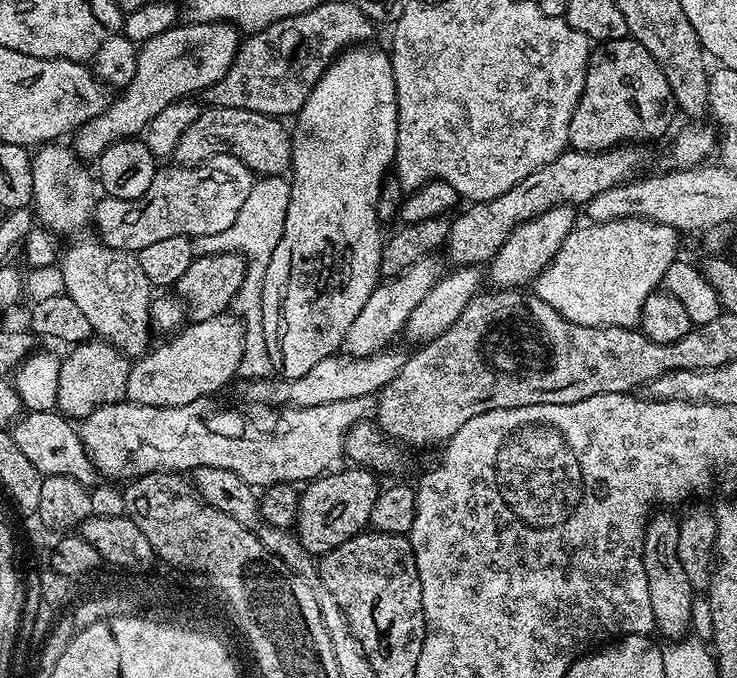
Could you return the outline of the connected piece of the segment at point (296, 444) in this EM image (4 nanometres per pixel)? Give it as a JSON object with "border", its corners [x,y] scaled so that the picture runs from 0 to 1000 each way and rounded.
{"border":[[[505,584],[442,593],[437,599],[414,602],[385,599],[376,605],[369,599],[336,599],[332,608],[326,602],[293,602],[290,591],[293,590],[281,587],[231,602],[178,593],[145,596],[113,615],[107,621],[106,636],[132,698],[153,709],[178,711],[186,702],[197,702],[205,696],[255,699],[267,690],[290,687],[296,693],[312,693],[335,714],[358,723],[368,714],[389,714],[403,711],[402,708],[422,711],[444,698],[452,689],[449,684],[467,673],[467,647],[478,624],[503,615],[507,608]]]}

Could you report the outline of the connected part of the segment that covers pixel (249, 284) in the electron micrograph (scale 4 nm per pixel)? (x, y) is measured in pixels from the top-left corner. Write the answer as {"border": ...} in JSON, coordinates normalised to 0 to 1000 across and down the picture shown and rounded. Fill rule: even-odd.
{"border":[[[345,280],[339,292],[334,292],[334,304],[323,310],[323,322],[318,322],[318,333],[301,345],[285,345],[284,348],[267,348],[263,354],[263,366],[273,378],[285,375],[301,375],[318,372],[322,378],[330,378],[334,385],[331,419],[323,428],[320,444],[315,447],[313,459],[319,462],[327,478],[345,478],[347,472],[361,472],[358,457],[358,412],[364,407],[364,388],[374,372],[374,364],[381,364],[385,351],[385,329],[388,327],[388,310],[396,296],[395,282],[385,283],[353,283]]]}

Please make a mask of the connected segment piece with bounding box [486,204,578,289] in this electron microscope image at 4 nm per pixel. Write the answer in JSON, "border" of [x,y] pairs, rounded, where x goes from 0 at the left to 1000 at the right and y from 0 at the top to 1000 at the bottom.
{"border":[[[758,301],[735,316],[730,316],[723,324],[708,327],[687,351],[687,357],[676,369],[676,375],[666,383],[659,395],[659,407],[664,414],[669,413],[673,425],[710,426],[720,420],[729,407],[741,398],[741,392],[757,375],[763,357],[783,335],[783,308],[773,301]]]}

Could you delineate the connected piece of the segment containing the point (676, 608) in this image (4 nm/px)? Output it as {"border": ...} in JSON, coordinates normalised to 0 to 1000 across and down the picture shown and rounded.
{"border":[[[890,752],[886,754],[885,760],[879,763],[879,774],[874,783],[874,833],[877,835],[877,870],[882,870],[882,900],[887,900],[887,917],[890,919],[889,931],[897,932],[902,938],[902,945],[916,947],[927,944],[935,937],[939,925],[939,888],[942,883],[942,869],[936,853],[931,853],[931,839],[925,836],[925,827],[920,824],[920,776],[923,774],[921,765],[915,760],[910,761],[910,754],[906,752]]]}

